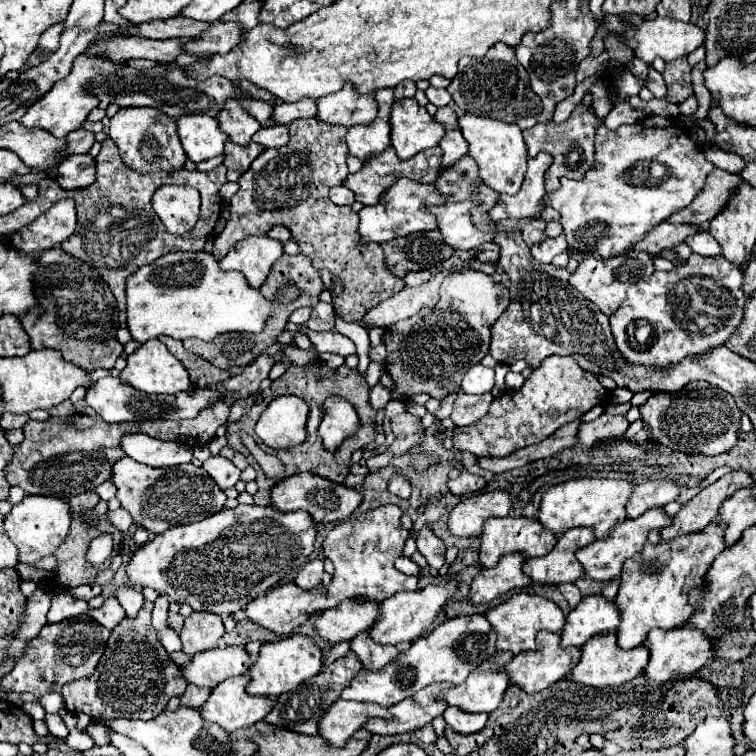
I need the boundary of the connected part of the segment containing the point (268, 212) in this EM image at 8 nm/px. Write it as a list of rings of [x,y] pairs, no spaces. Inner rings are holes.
[[[297,119],[289,123],[289,143],[277,149],[265,149],[239,179],[239,191],[231,197],[229,219],[217,235],[213,255],[223,259],[231,247],[249,235],[265,235],[273,225],[291,229],[293,241],[299,243],[315,269],[329,269],[337,275],[345,289],[339,297],[333,295],[335,311],[345,321],[359,321],[367,309],[393,297],[405,287],[401,277],[393,277],[385,265],[383,251],[369,249],[359,243],[357,213],[351,207],[329,201],[329,189],[341,185],[349,175],[345,159],[345,127],[329,125],[313,119]],[[303,159],[303,161],[301,161]]]

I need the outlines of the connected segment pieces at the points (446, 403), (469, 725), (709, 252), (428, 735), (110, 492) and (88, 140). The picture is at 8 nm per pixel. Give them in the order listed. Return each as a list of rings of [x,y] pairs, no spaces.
[[[452,393],[443,400],[441,407],[434,413],[436,419],[443,420],[450,417],[457,395],[457,393]]]
[[[447,707],[443,713],[447,727],[451,727],[459,735],[471,735],[477,733],[487,725],[487,715],[485,713],[465,713],[457,707]]]
[[[707,231],[689,235],[689,237],[685,239],[685,243],[687,243],[687,245],[691,247],[691,251],[697,253],[697,255],[703,255],[703,257],[717,257],[717,255],[721,255],[721,247],[717,245],[717,239],[715,239],[711,233],[707,233]]]
[[[425,725],[425,727],[417,729],[417,731],[415,731],[415,737],[417,737],[421,743],[425,743],[425,745],[437,743],[437,735],[435,735],[435,731],[433,731],[433,725]]]
[[[105,481],[105,483],[101,483],[101,485],[95,487],[95,493],[97,493],[101,499],[109,501],[109,499],[113,499],[113,497],[117,495],[117,487],[115,487],[111,481]]]
[[[75,129],[73,133],[69,133],[67,137],[67,147],[65,147],[65,155],[73,155],[73,153],[87,153],[91,149],[91,145],[95,143],[95,135],[87,129]]]

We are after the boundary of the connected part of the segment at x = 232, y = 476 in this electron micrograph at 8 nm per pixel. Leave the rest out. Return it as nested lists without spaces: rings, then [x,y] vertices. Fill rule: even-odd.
[[[209,457],[203,463],[203,469],[213,477],[213,481],[223,491],[229,489],[229,487],[233,487],[239,481],[239,475],[241,475],[241,471],[231,461],[227,461],[225,457]]]

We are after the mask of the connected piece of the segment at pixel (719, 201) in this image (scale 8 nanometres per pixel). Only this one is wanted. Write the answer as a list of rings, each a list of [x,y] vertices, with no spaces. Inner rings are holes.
[[[713,169],[713,173],[709,173],[707,177],[705,189],[693,199],[693,205],[681,209],[679,213],[673,213],[669,221],[707,227],[709,221],[725,209],[725,205],[733,197],[733,191],[737,191],[739,187],[739,181],[741,181],[739,175],[733,175],[725,169]]]

